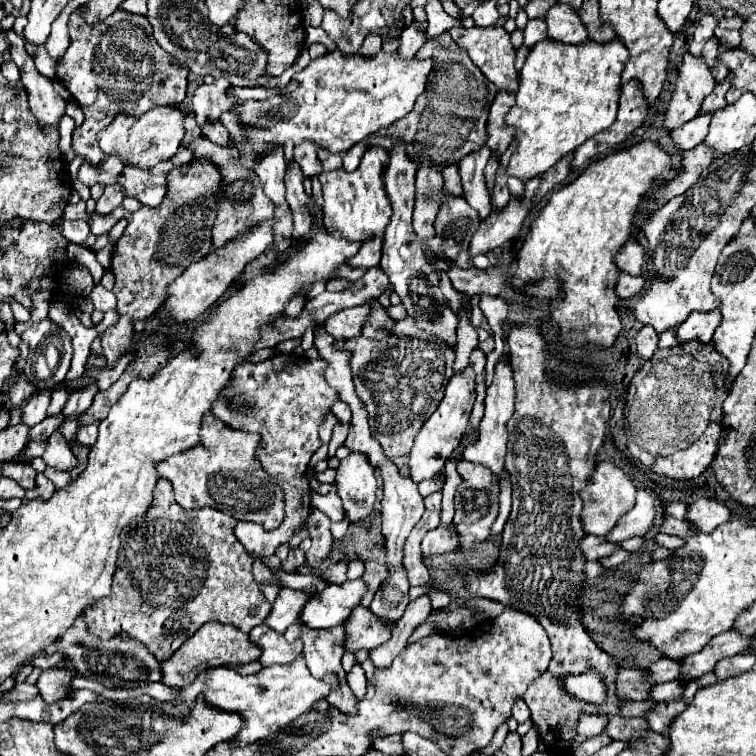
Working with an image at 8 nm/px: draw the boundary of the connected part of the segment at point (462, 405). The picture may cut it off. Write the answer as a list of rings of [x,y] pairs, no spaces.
[[[468,364],[466,370],[454,372],[454,376],[448,380],[442,402],[438,404],[436,412],[424,422],[424,426],[410,450],[410,472],[412,472],[414,482],[432,478],[434,474],[438,474],[444,468],[444,462],[448,460],[452,450],[458,446],[462,434],[466,432],[474,400],[476,400],[476,374],[474,374],[472,366]]]

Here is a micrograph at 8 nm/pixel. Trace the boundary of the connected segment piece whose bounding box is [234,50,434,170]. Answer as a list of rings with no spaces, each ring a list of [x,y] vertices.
[[[332,50],[312,60],[310,66],[294,74],[300,82],[296,92],[268,100],[248,100],[234,106],[240,114],[240,122],[246,126],[248,138],[248,142],[238,148],[242,166],[252,170],[256,158],[272,146],[286,142],[300,144],[304,138],[332,150],[332,154],[348,152],[366,136],[376,134],[376,130],[388,128],[396,120],[404,118],[412,110],[418,96],[426,90],[432,68],[432,58],[404,60],[398,50],[394,54],[380,50],[374,56],[358,52],[342,54],[340,50]]]

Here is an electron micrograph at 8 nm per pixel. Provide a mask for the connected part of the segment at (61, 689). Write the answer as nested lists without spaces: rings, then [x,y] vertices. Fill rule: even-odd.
[[[62,664],[60,668],[52,668],[52,670],[44,670],[38,678],[38,688],[40,688],[40,696],[46,702],[56,702],[60,698],[70,696],[70,680],[72,680],[74,670],[68,664]]]

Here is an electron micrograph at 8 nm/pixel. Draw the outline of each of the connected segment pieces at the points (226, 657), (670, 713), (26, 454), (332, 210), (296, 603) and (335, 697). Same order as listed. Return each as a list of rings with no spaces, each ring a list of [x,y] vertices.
[[[208,622],[204,624],[192,638],[172,654],[172,658],[162,662],[162,682],[168,686],[188,686],[202,670],[214,668],[214,666],[224,666],[224,664],[248,664],[260,658],[260,648],[250,642],[248,634],[240,632],[236,626],[220,624],[220,622]]]
[[[708,672],[708,674],[704,674],[704,676],[696,678],[696,680],[686,682],[686,686],[684,686],[684,696],[682,696],[680,700],[660,702],[660,704],[656,704],[656,708],[648,714],[650,728],[656,730],[656,732],[660,732],[660,734],[668,732],[670,724],[674,722],[674,718],[676,718],[680,712],[684,712],[684,710],[688,708],[688,704],[692,702],[696,690],[700,690],[700,688],[704,688],[704,686],[710,686],[710,684],[714,684],[716,680],[718,680],[716,674],[714,674],[714,672]]]
[[[30,440],[30,442],[26,444],[26,448],[18,454],[18,462],[28,462],[28,460],[32,460],[34,456],[42,456],[46,444],[48,444],[48,442],[42,442],[42,440]]]
[[[368,148],[362,156],[360,166],[354,172],[346,172],[344,168],[322,172],[320,182],[324,190],[324,228],[332,228],[334,234],[340,234],[348,240],[360,240],[364,242],[356,258],[348,262],[350,266],[360,268],[372,268],[380,262],[380,250],[382,250],[382,236],[388,226],[388,220],[392,216],[392,208],[384,190],[384,166],[390,160],[386,148]]]
[[[282,588],[274,606],[272,606],[272,612],[268,614],[268,618],[264,620],[272,630],[284,634],[286,628],[300,620],[300,614],[304,610],[304,606],[308,604],[308,600],[312,598],[314,594],[312,592],[304,592],[304,590],[292,590],[292,588]]]
[[[340,686],[340,690],[332,690],[332,694],[326,698],[330,702],[330,706],[338,708],[342,714],[354,716],[358,712],[358,700],[354,696],[354,692],[348,686]]]

